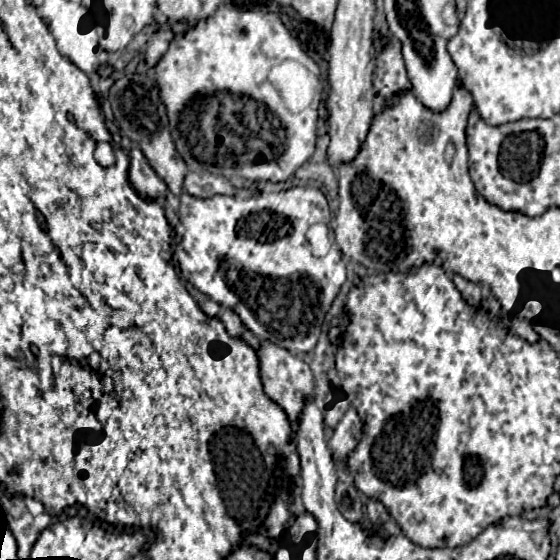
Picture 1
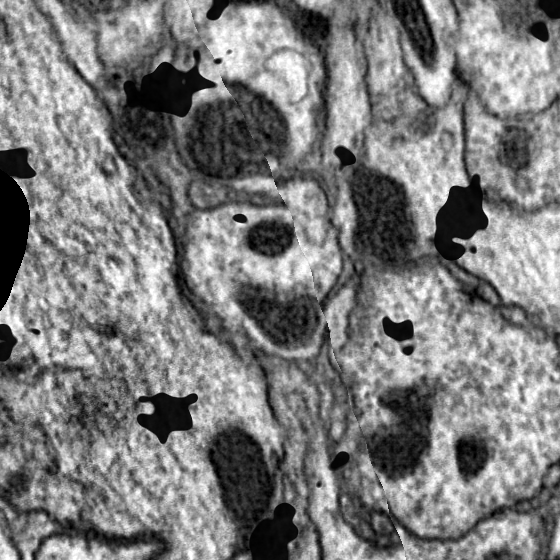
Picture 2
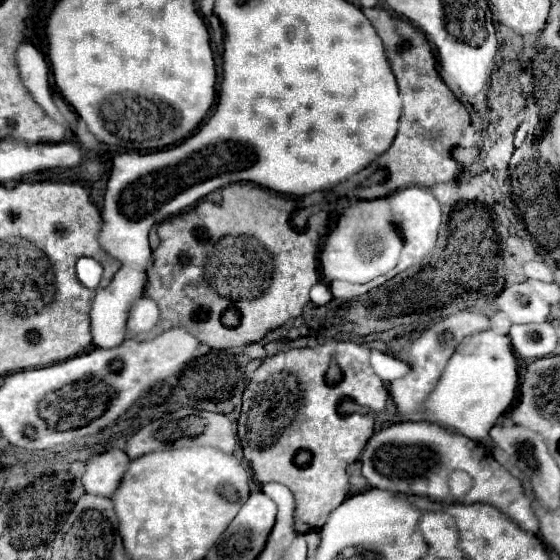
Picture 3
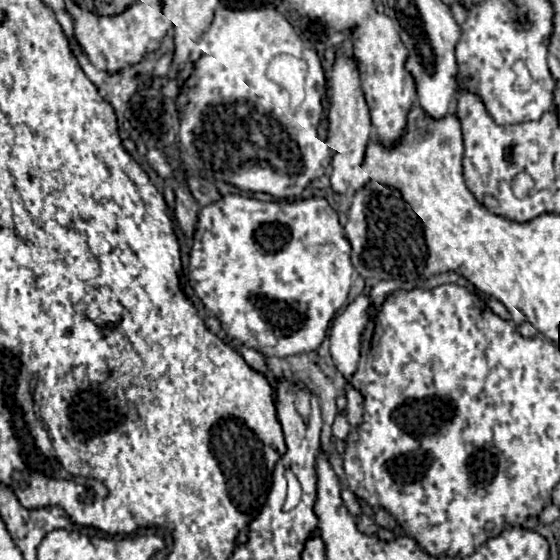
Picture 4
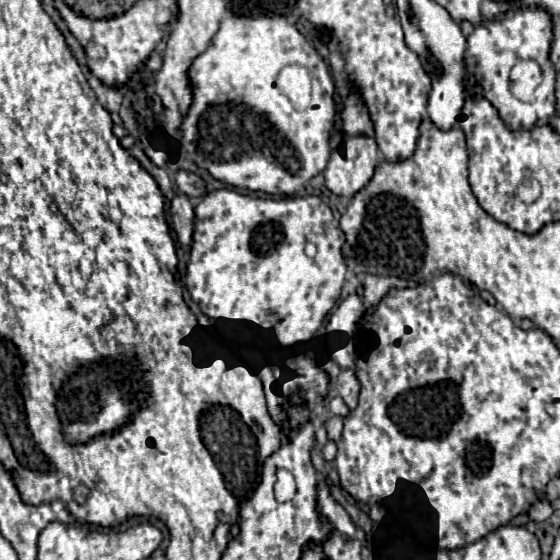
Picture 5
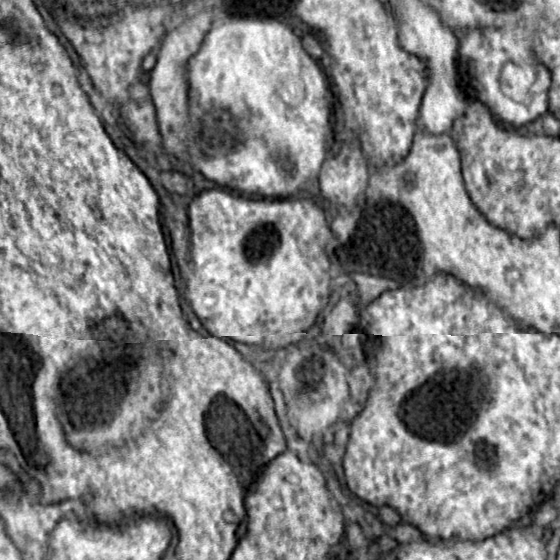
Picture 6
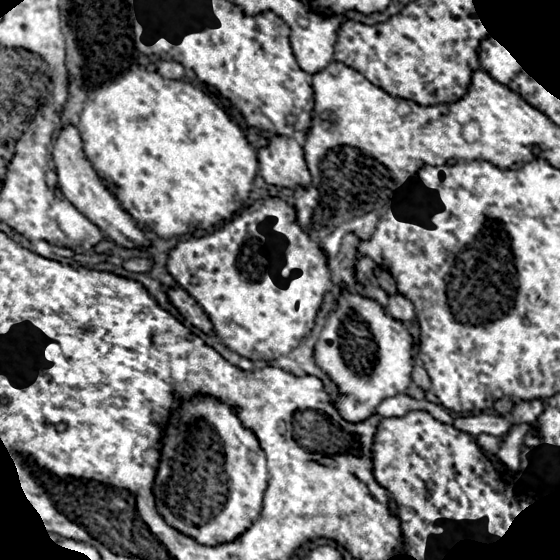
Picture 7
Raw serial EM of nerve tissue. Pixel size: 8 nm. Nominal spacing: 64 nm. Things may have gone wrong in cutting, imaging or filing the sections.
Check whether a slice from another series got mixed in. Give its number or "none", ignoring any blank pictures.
3

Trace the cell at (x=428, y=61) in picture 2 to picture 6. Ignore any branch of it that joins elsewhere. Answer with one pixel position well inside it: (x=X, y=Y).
(x=421, y=34)

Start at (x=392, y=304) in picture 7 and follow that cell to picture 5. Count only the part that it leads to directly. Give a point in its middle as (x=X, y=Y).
(x=350, y=388)

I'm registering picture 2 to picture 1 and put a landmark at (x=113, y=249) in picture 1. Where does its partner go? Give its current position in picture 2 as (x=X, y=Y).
(x=117, y=259)

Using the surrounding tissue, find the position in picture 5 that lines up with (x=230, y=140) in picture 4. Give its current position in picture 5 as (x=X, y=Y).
(x=224, y=135)

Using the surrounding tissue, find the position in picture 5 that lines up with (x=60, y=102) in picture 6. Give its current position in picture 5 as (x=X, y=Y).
(x=67, y=102)

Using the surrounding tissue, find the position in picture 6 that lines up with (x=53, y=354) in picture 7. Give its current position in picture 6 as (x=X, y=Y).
(x=47, y=202)

